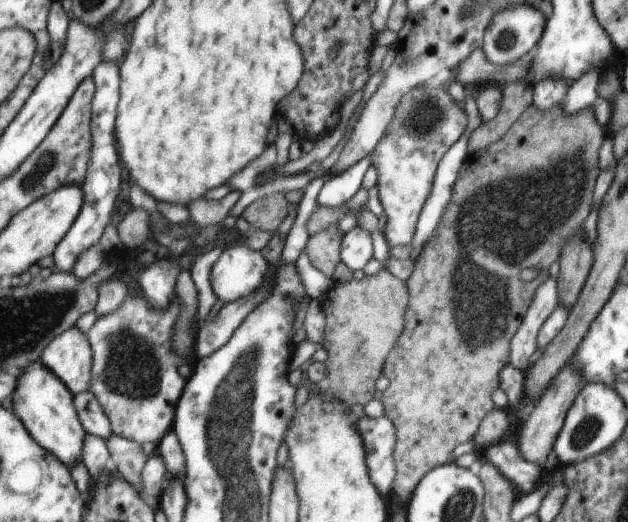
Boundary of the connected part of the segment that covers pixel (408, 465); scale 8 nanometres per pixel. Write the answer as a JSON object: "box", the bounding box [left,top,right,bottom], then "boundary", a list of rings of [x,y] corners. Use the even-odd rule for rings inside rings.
{"box":[380,103,603,505],"boundary":[[[531,103],[511,124],[511,127],[509,127],[507,133],[501,139],[491,143],[485,149],[466,154],[457,172],[457,177],[451,188],[451,195],[447,200],[433,237],[428,244],[424,245],[424,251],[421,250],[418,256],[413,259],[413,271],[405,281],[406,288],[408,289],[408,304],[404,313],[404,326],[382,365],[382,374],[388,379],[388,386],[381,392],[380,400],[383,404],[384,415],[392,420],[394,427],[397,426],[397,487],[392,487],[392,493],[404,505],[411,499],[412,491],[415,489],[417,482],[435,466],[451,463],[449,460],[451,449],[455,445],[461,445],[461,443],[469,441],[471,437],[475,437],[473,433],[478,430],[477,425],[480,425],[479,421],[483,421],[484,415],[494,408],[491,405],[491,401],[489,401],[489,391],[493,391],[493,387],[498,385],[495,377],[497,377],[499,370],[504,365],[510,364],[513,335],[519,329],[524,319],[525,311],[528,310],[532,303],[536,287],[547,277],[547,271],[543,269],[530,282],[521,283],[517,279],[517,273],[519,273],[521,267],[537,265],[537,261],[539,261],[539,265],[551,265],[559,257],[559,251],[562,251],[562,248],[566,245],[566,240],[575,236],[575,231],[581,227],[583,219],[587,217],[589,203],[591,203],[591,189],[593,189],[593,183],[596,183],[595,177],[597,177],[597,173],[600,173],[599,169],[597,169],[597,149],[599,149],[601,141],[603,141],[603,127],[597,125],[597,121],[595,121],[589,106],[585,106],[574,114],[570,114],[569,112],[564,112],[561,104],[546,110],[540,110]],[[501,255],[505,255],[507,263],[497,259]]]}

